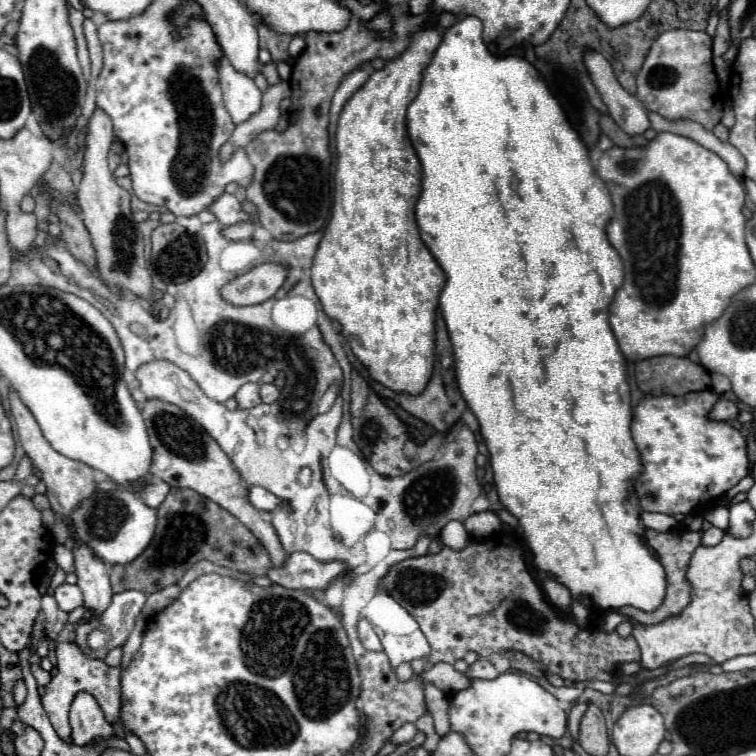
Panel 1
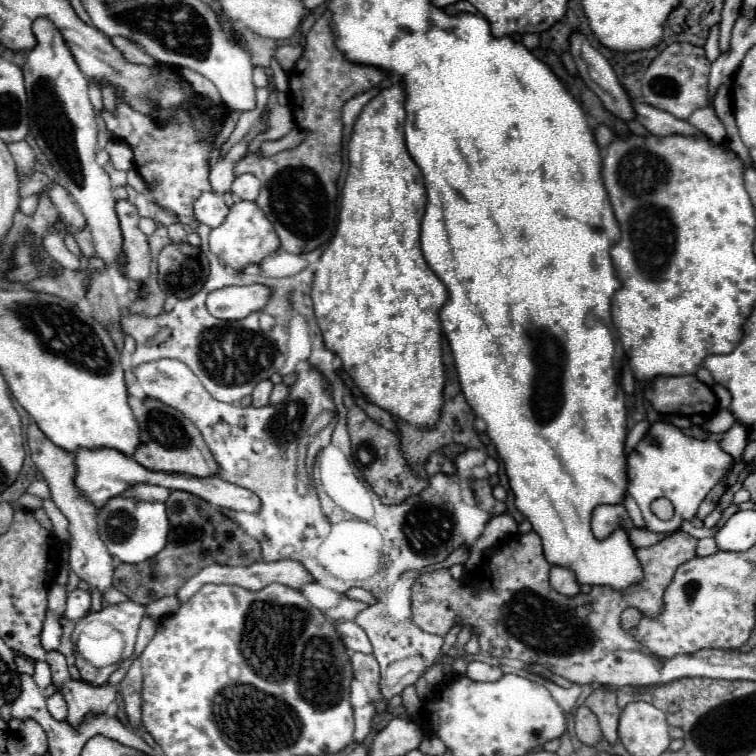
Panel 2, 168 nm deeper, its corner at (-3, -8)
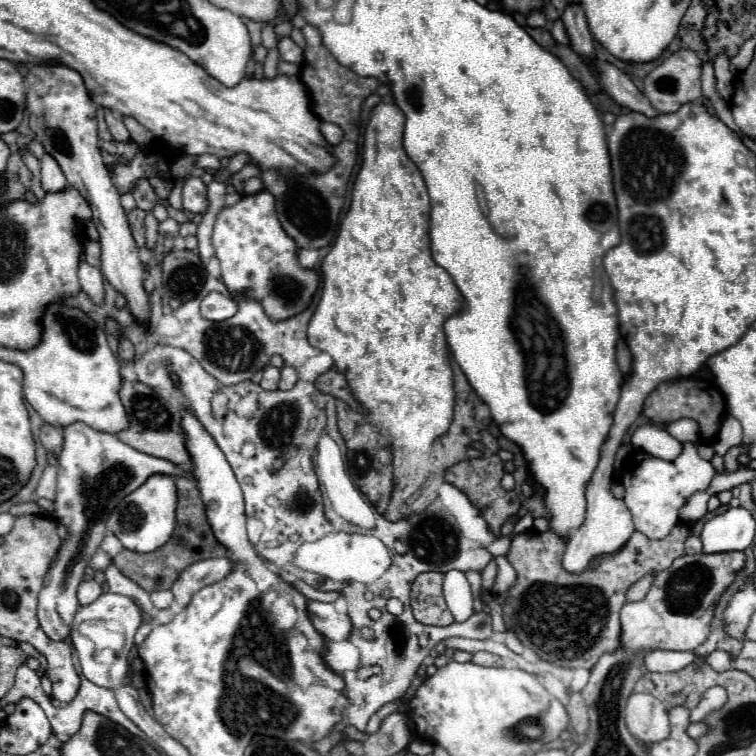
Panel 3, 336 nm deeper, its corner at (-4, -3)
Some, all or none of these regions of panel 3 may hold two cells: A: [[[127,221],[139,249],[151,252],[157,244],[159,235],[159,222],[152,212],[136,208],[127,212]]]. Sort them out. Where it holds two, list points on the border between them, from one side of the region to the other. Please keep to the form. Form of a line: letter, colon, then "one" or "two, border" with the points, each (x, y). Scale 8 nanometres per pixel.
A: two, border (147, 212), (144, 218), (145, 248)

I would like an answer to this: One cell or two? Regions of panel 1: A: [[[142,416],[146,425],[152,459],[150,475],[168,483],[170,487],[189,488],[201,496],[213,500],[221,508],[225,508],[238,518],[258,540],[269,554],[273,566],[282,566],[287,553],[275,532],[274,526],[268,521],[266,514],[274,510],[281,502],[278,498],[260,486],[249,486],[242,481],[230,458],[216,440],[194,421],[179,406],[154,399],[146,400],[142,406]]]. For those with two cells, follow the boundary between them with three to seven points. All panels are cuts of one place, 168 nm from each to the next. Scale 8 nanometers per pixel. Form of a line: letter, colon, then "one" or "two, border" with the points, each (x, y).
A: two, border (248, 487), (247, 499), (264, 512)

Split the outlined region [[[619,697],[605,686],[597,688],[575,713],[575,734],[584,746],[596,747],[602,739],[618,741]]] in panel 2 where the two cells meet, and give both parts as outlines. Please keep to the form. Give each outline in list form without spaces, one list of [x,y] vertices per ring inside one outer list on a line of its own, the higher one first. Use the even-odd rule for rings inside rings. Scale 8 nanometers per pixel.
[[[601,686],[588,696],[584,705],[599,719],[604,739],[610,743],[618,741],[618,723],[621,710],[619,710],[619,697],[614,691]]]
[[[581,705],[575,713],[575,734],[583,742],[584,746],[596,747],[604,739],[599,724],[599,719],[589,711],[585,705]]]

